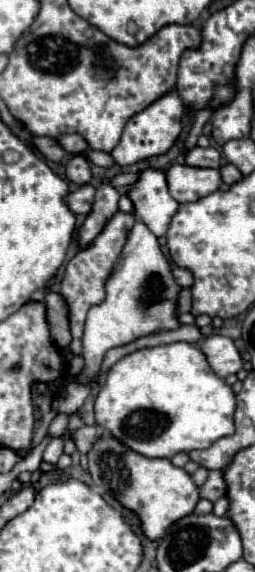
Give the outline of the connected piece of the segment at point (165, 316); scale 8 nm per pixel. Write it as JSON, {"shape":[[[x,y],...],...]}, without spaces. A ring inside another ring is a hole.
{"shape":[[[135,223],[129,231],[127,243],[123,247],[121,257],[117,259],[113,273],[105,285],[107,297],[103,303],[93,305],[87,313],[85,335],[83,335],[83,359],[85,369],[79,373],[79,381],[87,381],[95,377],[103,355],[117,345],[125,345],[137,337],[161,331],[161,329],[177,329],[177,293],[181,285],[175,283],[169,265],[161,253],[157,237],[149,231],[145,223]]]}

